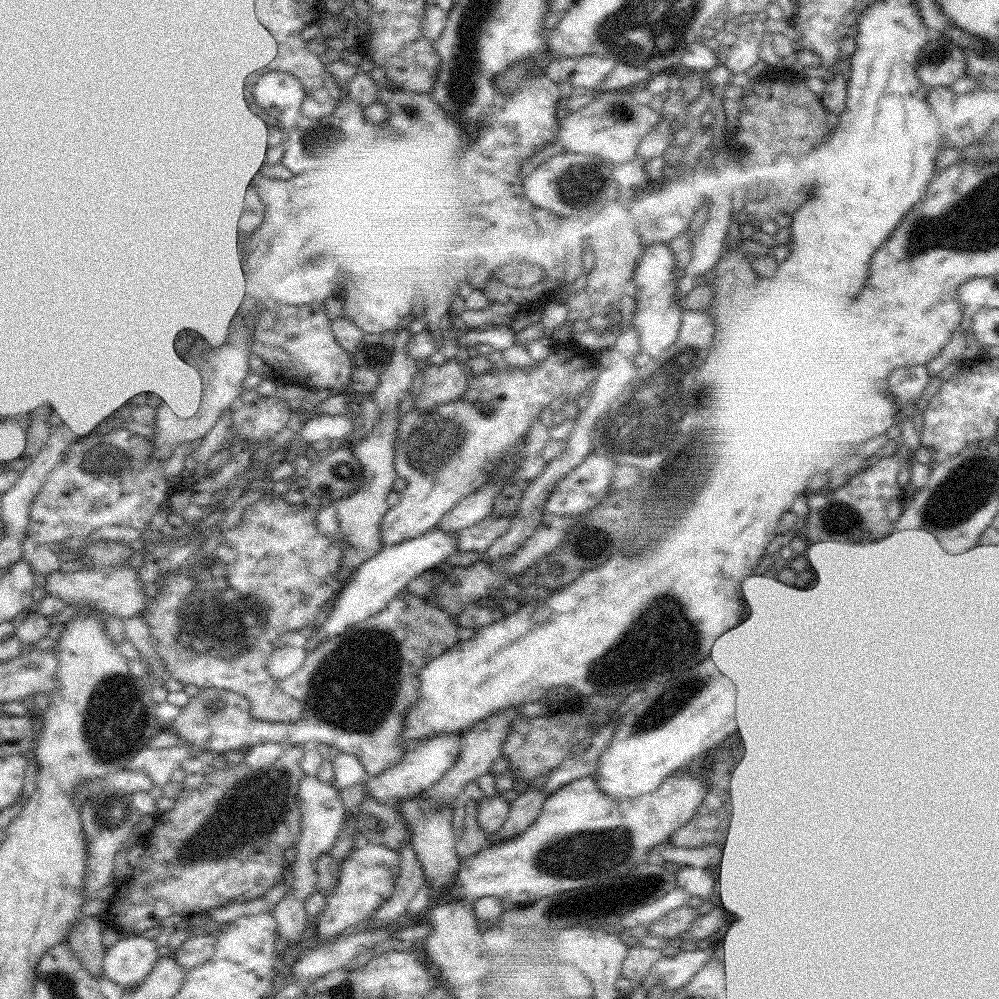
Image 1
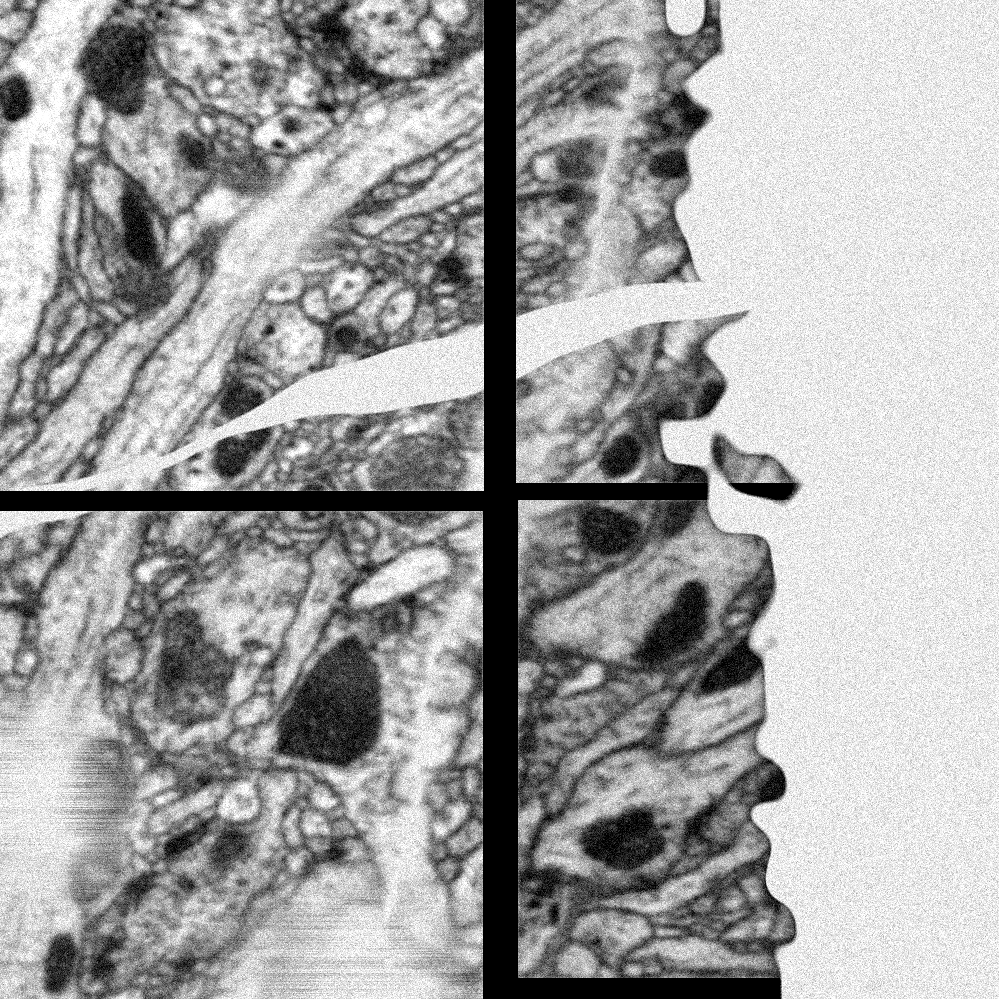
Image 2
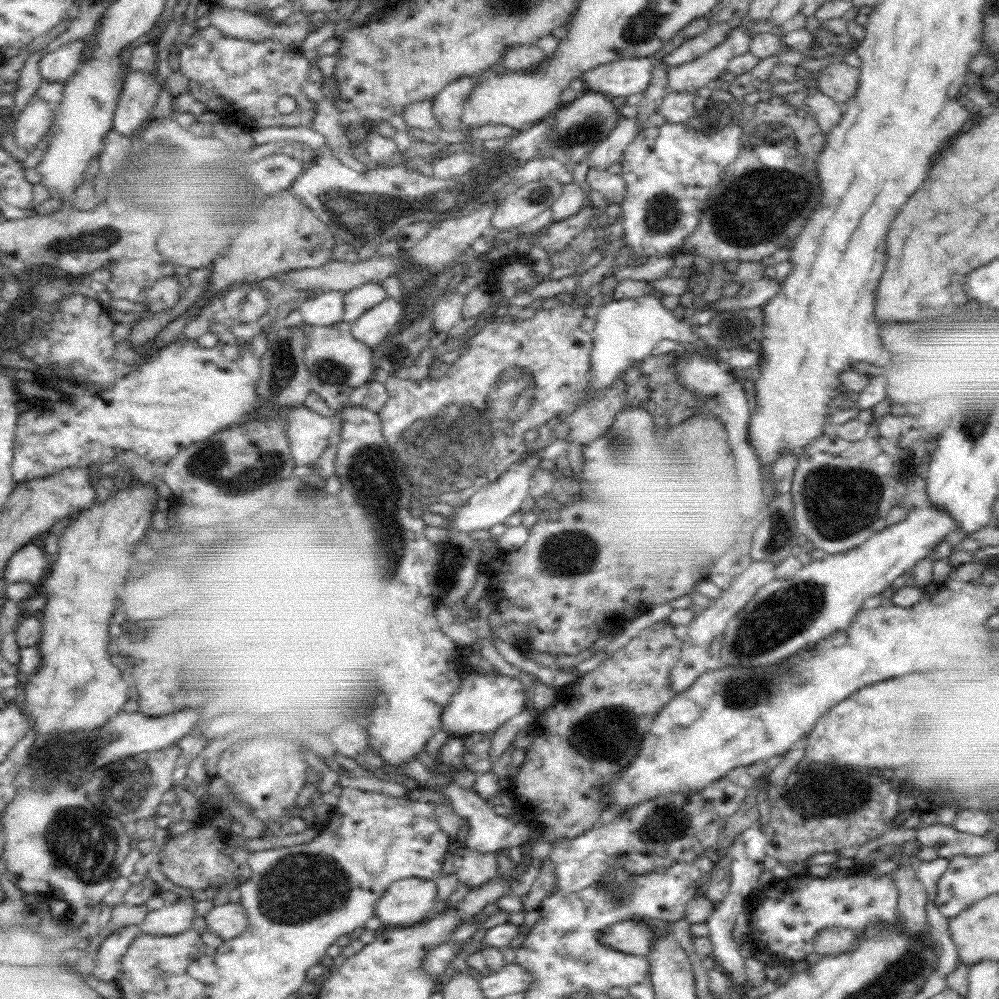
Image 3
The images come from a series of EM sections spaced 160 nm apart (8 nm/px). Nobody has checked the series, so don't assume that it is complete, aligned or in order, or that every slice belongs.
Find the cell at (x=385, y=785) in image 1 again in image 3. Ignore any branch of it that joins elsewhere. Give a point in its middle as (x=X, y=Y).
(x=485, y=703)

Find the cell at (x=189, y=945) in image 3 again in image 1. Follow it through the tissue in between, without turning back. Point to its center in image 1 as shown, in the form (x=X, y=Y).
(x=165, y=979)

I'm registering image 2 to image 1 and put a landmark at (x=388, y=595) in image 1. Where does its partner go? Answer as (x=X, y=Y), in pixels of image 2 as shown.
(x=361, y=625)

